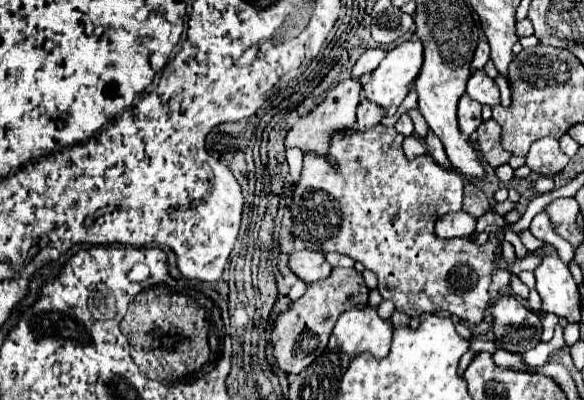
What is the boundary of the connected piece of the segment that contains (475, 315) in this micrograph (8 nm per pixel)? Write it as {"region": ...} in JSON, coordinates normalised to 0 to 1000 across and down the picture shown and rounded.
{"region":[[[642,313],[635,318],[632,328],[625,333],[615,333],[608,323],[601,323],[594,338],[577,338],[570,343],[567,353],[567,398],[570,408],[563,413],[563,403],[557,393],[546,393],[546,388],[522,388],[522,403],[519,403],[519,433],[515,433],[515,453],[498,473],[498,533],[502,533],[502,588],[512,598],[512,608],[522,618],[522,623],[543,623],[543,628],[553,628],[553,633],[563,633],[563,628],[577,628],[577,633],[587,633],[587,638],[598,638],[604,653],[615,653],[625,663],[625,673],[635,673],[639,683],[646,683],[649,693],[649,733],[656,748],[670,748],[676,758],[676,768],[683,778],[690,778],[693,788],[700,793],[711,793],[711,788],[721,788],[721,783],[745,783],[745,778],[769,778],[776,788],[783,788],[793,808],[803,808],[803,813],[820,813],[827,803],[827,783],[837,763],[837,713],[841,713],[841,683],[848,673],[868,673],[872,683],[892,683],[892,678],[913,678],[923,658],[926,658],[926,643],[923,638],[899,638],[896,648],[882,648],[878,658],[868,658],[861,633],[851,633],[851,623],[858,618],[858,603],[851,598],[848,583],[837,588],[834,608],[827,613],[817,613],[817,608],[807,608],[803,598],[752,598],[745,593],[741,583],[741,563],[748,553],[748,543],[755,543],[759,533],[776,533],[776,528],[786,528],[789,513],[793,513],[793,448],[789,438],[783,438],[779,428],[765,428],[759,423],[755,413],[748,413],[735,388],[721,388],[721,393],[711,393],[711,398],[697,398],[693,383],[690,383],[690,343],[687,333],[680,333],[673,318],[659,318],[659,313]]]}

